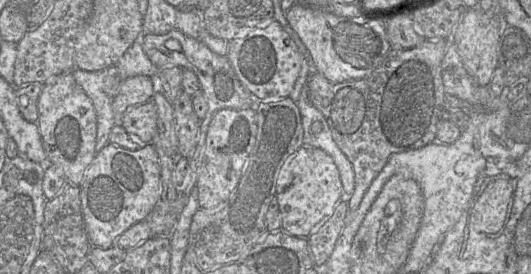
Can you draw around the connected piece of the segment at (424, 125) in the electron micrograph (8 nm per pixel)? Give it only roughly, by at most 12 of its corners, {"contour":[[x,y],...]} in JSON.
{"contour":[[450,39],[391,49],[309,99],[351,162],[355,211],[390,157],[436,141]]}

